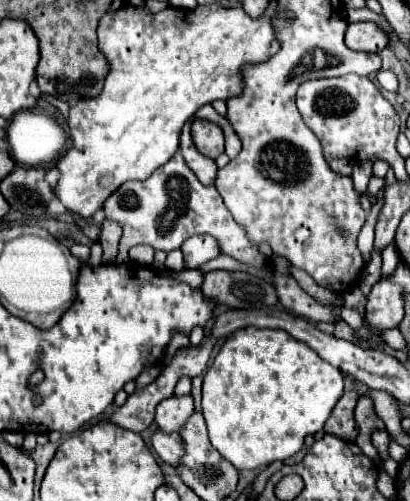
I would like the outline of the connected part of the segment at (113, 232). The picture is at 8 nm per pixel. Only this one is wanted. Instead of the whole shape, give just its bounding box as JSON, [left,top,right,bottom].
[100,220,120,262]

